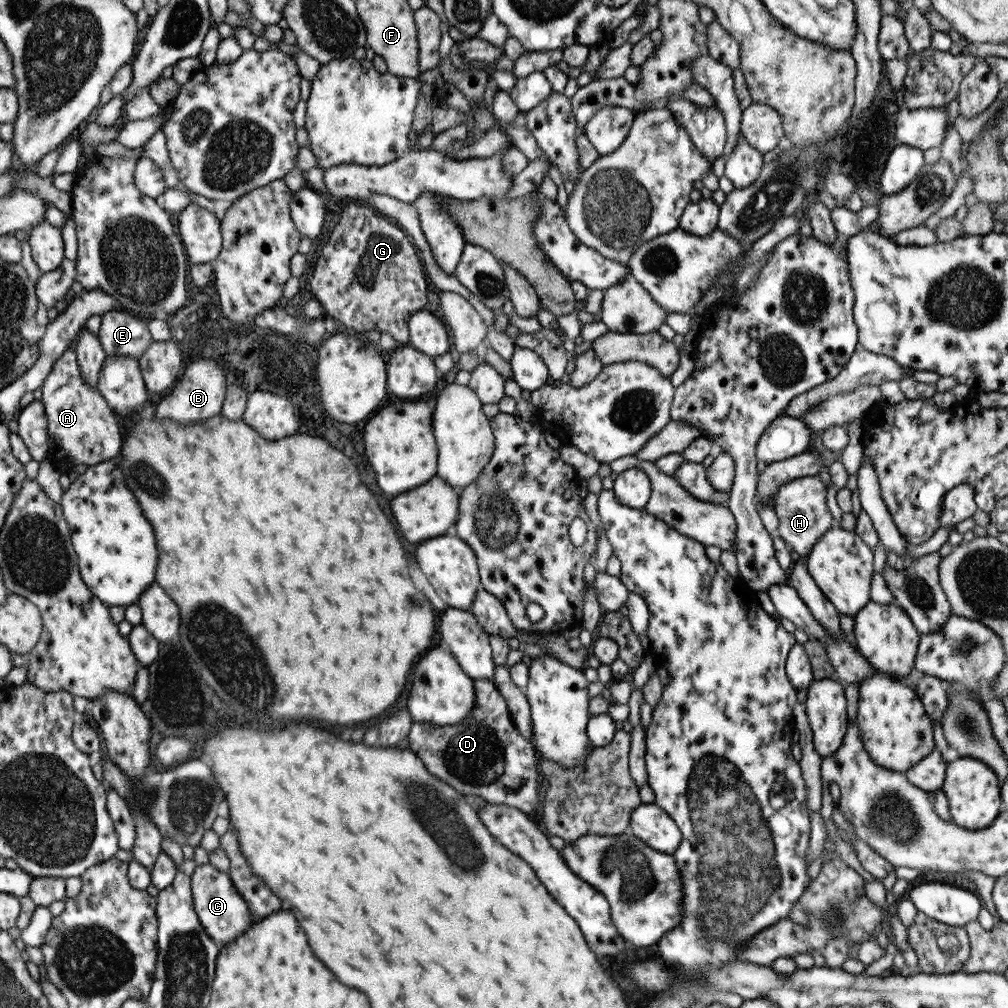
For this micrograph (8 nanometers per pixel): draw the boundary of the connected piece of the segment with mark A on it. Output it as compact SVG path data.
M71 348L56 358L40 388L47 423L47 455L52 462L67 458L65 461L70 461L72 467L77 464L96 465L118 454L122 441L120 422L98 390L82 379L76 354Z

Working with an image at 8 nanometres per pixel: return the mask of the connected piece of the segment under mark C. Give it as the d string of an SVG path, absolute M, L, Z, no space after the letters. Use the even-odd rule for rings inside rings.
M209 863L194 868L190 877L190 891L197 920L205 934L221 947L241 936L248 926L259 919L250 914L246 902L234 888L229 875L225 871L216 870Z

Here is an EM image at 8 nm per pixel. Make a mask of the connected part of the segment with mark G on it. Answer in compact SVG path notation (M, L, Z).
M350 203L341 212L339 224L331 230L327 242L319 250L309 280L312 298L320 302L324 315L339 320L347 328L353 328L359 337L363 336L364 330L378 330L388 332L398 345L407 345L407 321L411 313L425 306L427 278L415 247L405 236L406 233L396 222L376 214L369 207Z

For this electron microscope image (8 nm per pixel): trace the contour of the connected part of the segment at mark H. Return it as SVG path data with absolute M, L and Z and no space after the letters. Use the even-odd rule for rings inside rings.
M811 475L787 481L771 496L769 504L778 520L777 532L794 557L805 558L815 541L831 527L831 514L825 505L825 489L821 479Z

